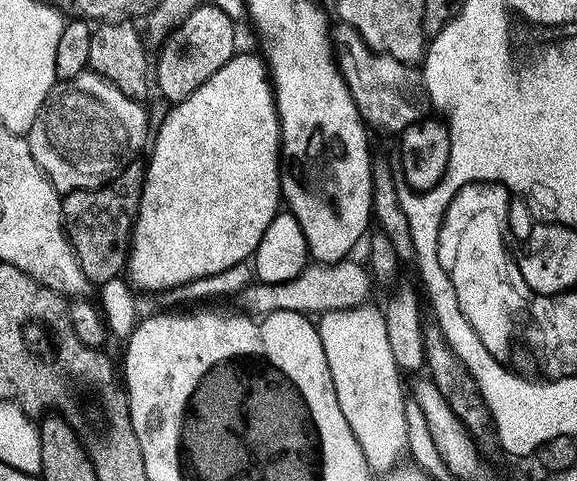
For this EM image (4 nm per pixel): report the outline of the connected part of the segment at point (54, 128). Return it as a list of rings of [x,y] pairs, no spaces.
[[[91,71],[79,74],[78,77],[59,80],[46,97],[26,136],[30,153],[34,153],[34,161],[38,161],[48,180],[61,193],[101,187],[113,179],[127,163],[133,162],[143,147],[145,150],[150,139],[150,127],[148,131],[148,115],[144,112],[144,106],[143,102],[126,97],[126,93],[114,89],[114,85]]]

